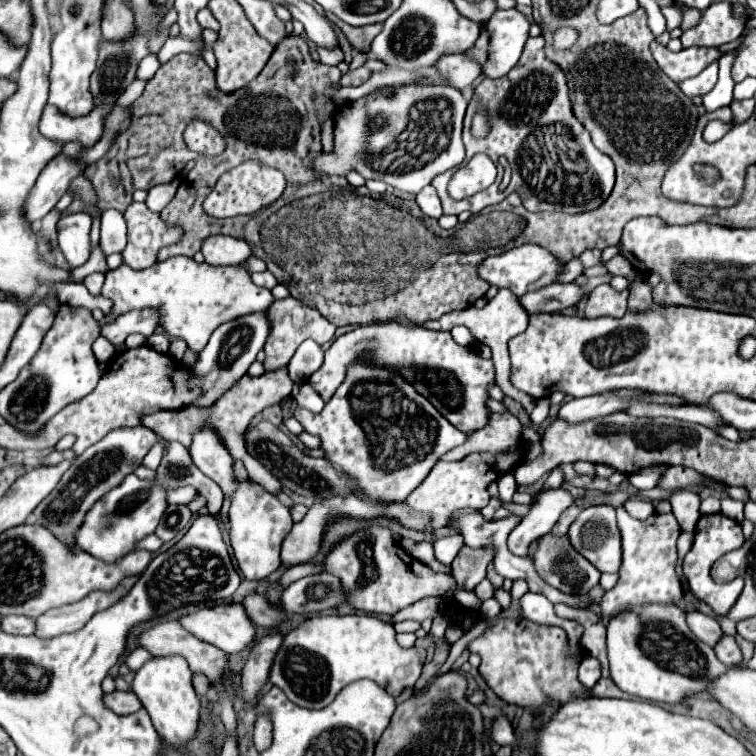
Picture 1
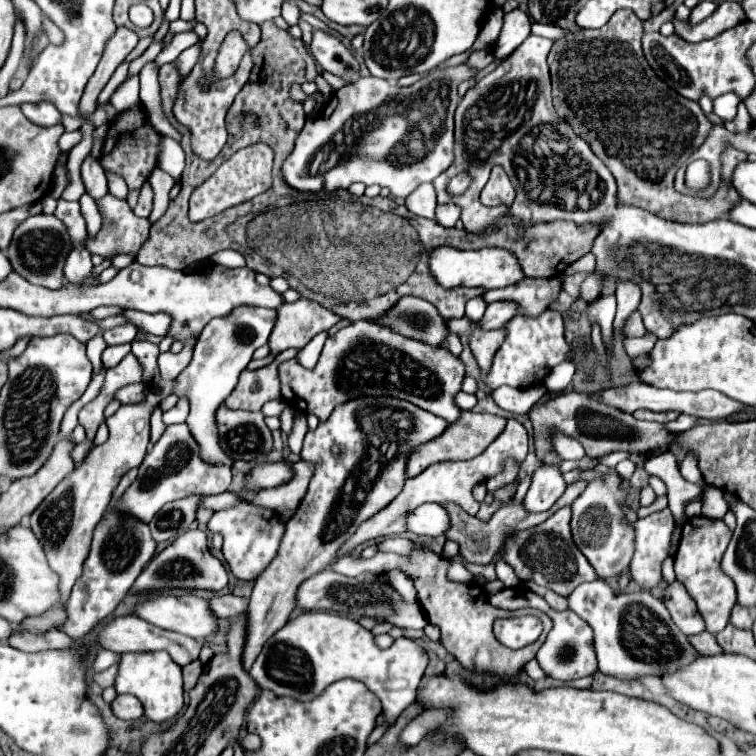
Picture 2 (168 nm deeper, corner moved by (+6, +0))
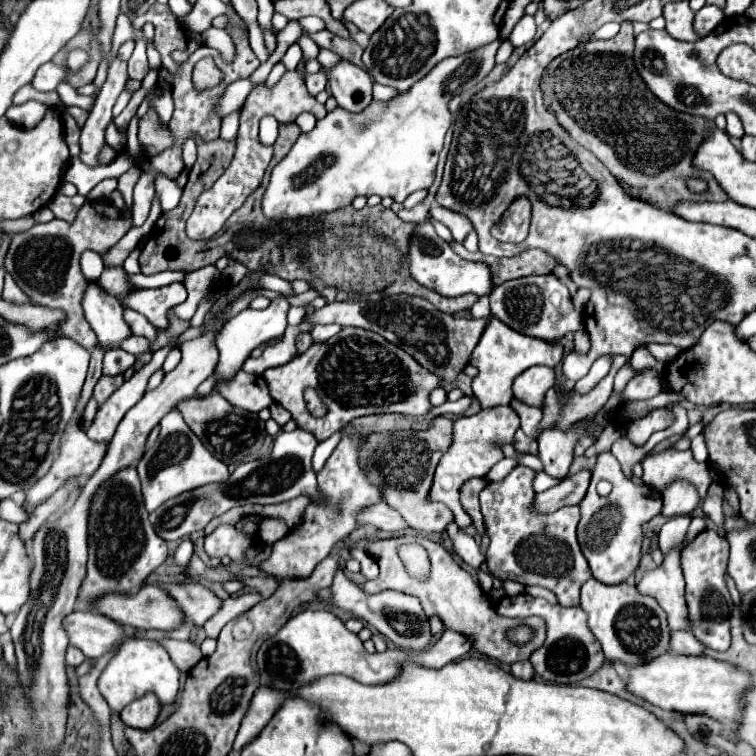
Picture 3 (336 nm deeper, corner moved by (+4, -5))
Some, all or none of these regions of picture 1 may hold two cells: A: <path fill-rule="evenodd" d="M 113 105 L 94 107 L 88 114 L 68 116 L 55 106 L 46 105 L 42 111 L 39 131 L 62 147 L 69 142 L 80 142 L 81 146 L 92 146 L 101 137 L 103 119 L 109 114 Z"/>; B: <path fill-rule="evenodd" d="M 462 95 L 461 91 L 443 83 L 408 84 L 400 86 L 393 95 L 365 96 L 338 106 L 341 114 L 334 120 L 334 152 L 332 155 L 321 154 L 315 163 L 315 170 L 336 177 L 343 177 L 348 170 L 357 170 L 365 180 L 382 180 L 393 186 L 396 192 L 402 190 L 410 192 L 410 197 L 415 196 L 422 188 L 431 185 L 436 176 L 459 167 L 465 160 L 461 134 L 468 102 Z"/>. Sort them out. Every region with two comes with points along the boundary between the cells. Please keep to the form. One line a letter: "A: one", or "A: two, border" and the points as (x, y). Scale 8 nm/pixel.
A: one
B: one

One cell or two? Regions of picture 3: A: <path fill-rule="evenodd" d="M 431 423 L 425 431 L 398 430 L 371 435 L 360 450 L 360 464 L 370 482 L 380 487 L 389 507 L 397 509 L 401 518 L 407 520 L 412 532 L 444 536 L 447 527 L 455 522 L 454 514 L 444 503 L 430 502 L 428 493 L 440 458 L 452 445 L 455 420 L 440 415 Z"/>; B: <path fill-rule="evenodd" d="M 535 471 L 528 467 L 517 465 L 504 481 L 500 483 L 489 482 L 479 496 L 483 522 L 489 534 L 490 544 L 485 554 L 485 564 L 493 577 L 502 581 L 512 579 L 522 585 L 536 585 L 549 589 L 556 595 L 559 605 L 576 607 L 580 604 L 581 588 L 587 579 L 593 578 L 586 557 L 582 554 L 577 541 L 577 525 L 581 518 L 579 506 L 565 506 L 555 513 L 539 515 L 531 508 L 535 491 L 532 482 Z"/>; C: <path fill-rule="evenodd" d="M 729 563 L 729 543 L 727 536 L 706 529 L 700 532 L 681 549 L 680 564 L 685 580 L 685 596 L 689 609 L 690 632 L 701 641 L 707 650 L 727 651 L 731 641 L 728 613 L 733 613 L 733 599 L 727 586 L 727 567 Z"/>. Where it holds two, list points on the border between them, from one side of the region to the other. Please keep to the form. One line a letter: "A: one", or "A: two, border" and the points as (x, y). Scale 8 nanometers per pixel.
A: one
B: one
C: one

